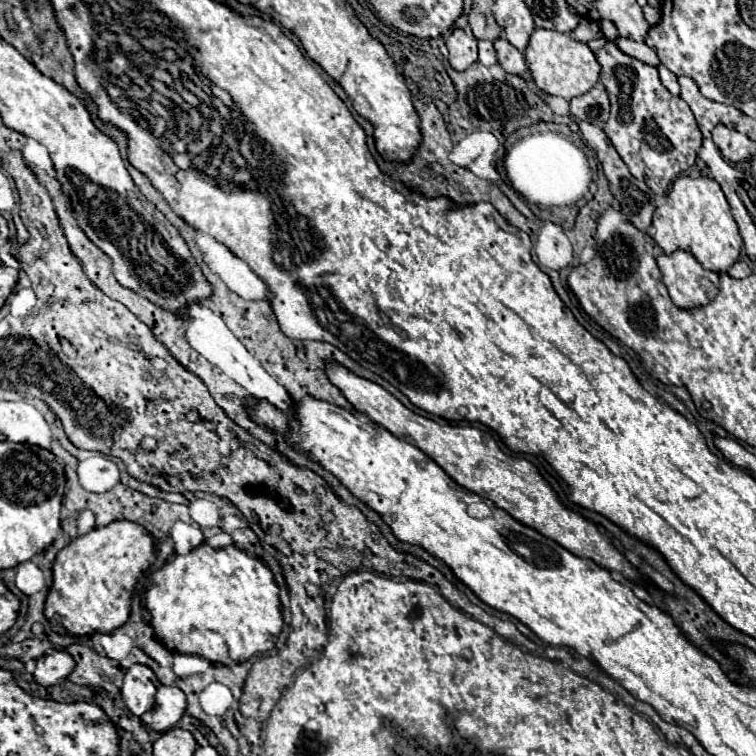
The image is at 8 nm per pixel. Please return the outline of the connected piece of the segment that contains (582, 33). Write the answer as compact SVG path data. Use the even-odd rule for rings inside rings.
M582 19L580 25L572 31L572 37L580 43L588 43L592 39L596 39L600 35L600 27L596 21L590 21L590 19Z

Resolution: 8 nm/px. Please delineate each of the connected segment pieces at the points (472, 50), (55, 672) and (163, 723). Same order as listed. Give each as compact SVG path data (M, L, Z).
M454 29L452 35L446 39L446 47L450 51L448 55L448 63L456 69L456 71L464 71L468 69L472 63L476 63L478 59L478 49L476 49L476 39L474 35L464 33L462 29Z
M56 651L50 655L44 655L36 661L36 671L34 677L40 685L56 685L58 681L66 679L72 669L76 667L76 663L72 661L72 657L66 651Z
M160 685L152 709L152 729L164 733L172 729L186 711L186 697L178 687Z

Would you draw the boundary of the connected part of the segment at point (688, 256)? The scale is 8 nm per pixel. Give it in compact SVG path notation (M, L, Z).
M674 251L672 255L662 253L656 261L676 307L692 309L716 297L720 283L718 273L706 271L690 251Z

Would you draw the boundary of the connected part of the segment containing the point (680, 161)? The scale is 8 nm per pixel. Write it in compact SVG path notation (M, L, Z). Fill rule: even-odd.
M612 43L604 45L596 53L602 65L600 81L608 89L612 111L604 125L604 133L610 137L618 155L626 163L628 171L644 181L656 195L664 195L670 183L688 167L694 165L702 147L702 133L686 101L672 95L658 79L656 67L628 57Z

